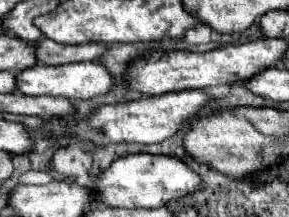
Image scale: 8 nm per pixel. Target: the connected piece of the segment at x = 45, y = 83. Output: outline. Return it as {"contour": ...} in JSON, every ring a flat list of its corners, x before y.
{"contour":[[78,62,66,66,44,66,36,64,34,68,22,70,16,74,18,92,28,96,64,96,72,102,76,100,90,100,94,96,108,94,114,86,114,76,100,64,100,62]]}

